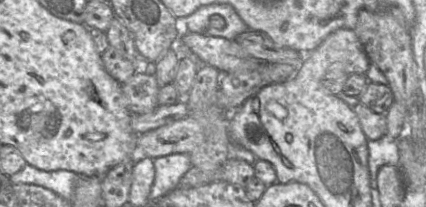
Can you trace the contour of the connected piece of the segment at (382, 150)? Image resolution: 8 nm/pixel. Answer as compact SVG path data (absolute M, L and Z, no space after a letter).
M385 134L378 140L368 140L368 166L371 190L377 190L377 175L384 165L398 166L399 150L397 140Z

